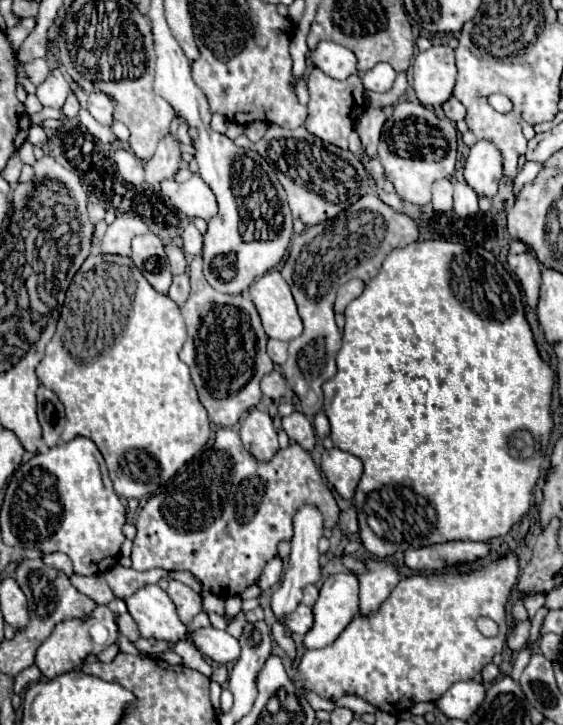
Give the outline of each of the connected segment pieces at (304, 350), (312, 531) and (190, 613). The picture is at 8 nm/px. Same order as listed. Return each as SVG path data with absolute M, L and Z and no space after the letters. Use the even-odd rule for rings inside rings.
M376 193L362 195L352 207L348 207L348 211L342 211L336 219L328 219L314 227L306 227L300 235L292 237L290 257L282 269L282 277L290 285L292 295L296 299L296 305L298 305L298 311L300 311L302 323L304 323L304 333L298 339L290 341L288 361L282 365L282 375L288 381L288 385L294 389L294 393L300 397L302 413L306 417L314 417L322 409L322 401L324 401L322 385L336 375L336 355L340 351L342 337L334 323L332 303L334 303L338 287L354 277L362 279L364 283L372 281L378 275L382 261L386 259L386 255L392 249L406 247L408 243L418 241L418 237L420 237L420 229L418 229L416 221L412 217L408 217L406 213L398 213L392 207L388 207Z
M304 505L298 509L296 517L294 517L294 537L292 537L292 553L290 553L290 561L288 561L288 569L284 573L284 579L280 583L280 587L272 593L272 611L274 611L274 617L276 621L271 626L272 635L274 639L278 641L278 645L284 649L284 653L288 655L290 661L294 661L296 657L296 645L294 641L290 639L290 631L288 631L288 625L284 623L288 619L288 615L292 615L292 611L296 611L296 607L302 603L302 591L306 585L310 583L318 583L320 581L320 553L318 553L318 539L322 537L322 529L324 529L324 523L322 523L322 515L316 507L312 505ZM284 627L284 631L282 631ZM286 635L288 637L286 637Z
M170 581L166 591L168 591L170 599L176 603L182 623L190 623L202 611L202 597L198 593L194 593L188 585L184 585L180 581Z

